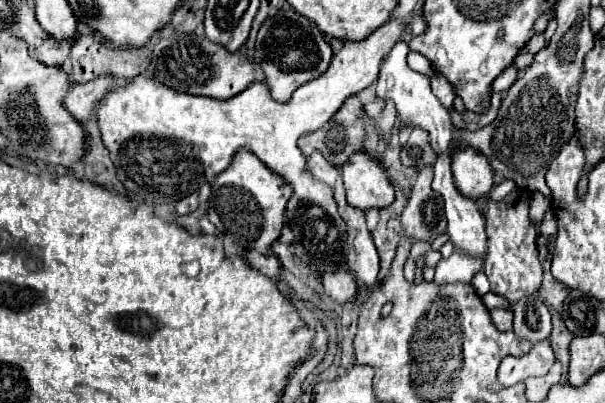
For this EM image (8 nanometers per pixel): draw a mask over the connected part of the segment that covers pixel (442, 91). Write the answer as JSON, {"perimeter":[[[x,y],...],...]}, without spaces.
{"perimeter":[[[436,74],[436,76],[432,78],[432,92],[434,92],[436,98],[440,100],[440,104],[446,106],[446,108],[448,108],[448,106],[452,104],[452,100],[456,98],[450,82],[446,82],[446,78],[440,76],[440,74]]]}

